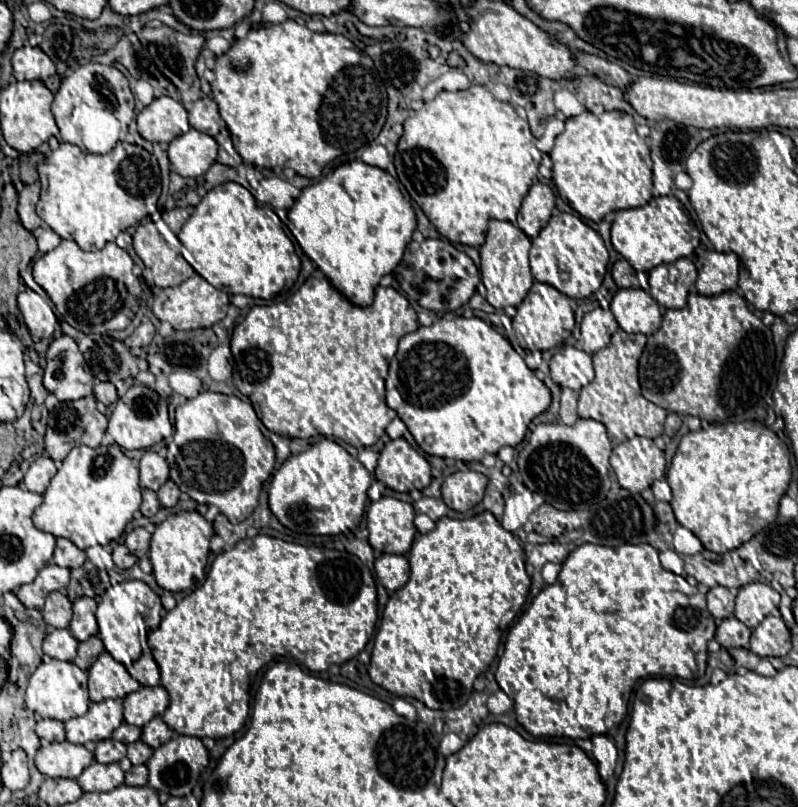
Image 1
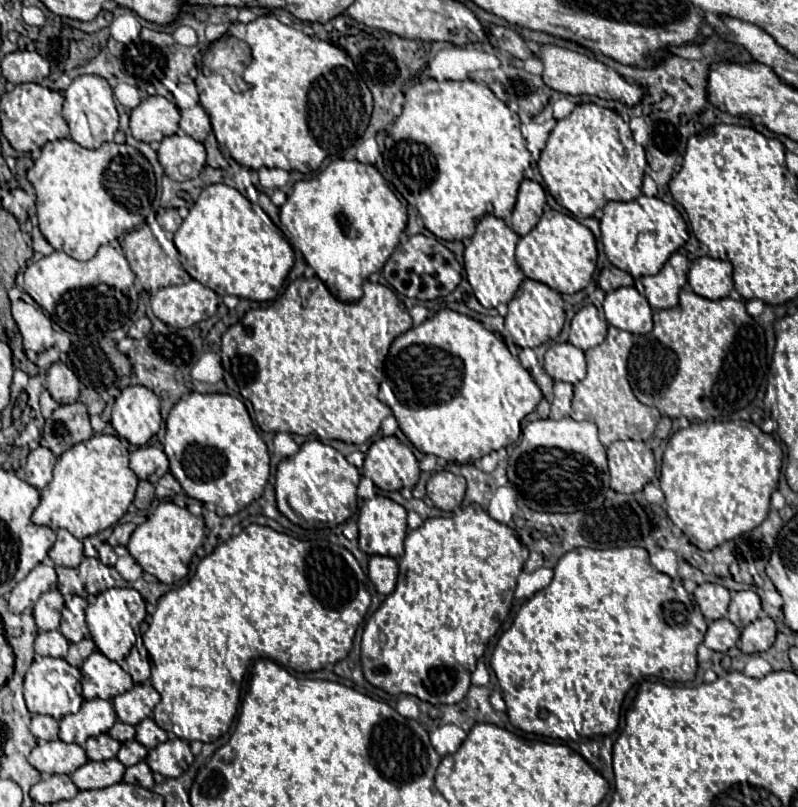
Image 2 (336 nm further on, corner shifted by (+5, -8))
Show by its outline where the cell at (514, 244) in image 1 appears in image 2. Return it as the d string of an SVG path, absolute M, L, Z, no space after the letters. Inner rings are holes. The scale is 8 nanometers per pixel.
M486 215L476 225L476 233L470 239L470 245L464 251L464 269L466 279L474 289L476 299L486 307L498 307L500 303L510 303L514 293L518 291L520 283L524 281L524 273L516 265L514 249L518 243L518 235L504 223L504 219L496 219L492 215Z

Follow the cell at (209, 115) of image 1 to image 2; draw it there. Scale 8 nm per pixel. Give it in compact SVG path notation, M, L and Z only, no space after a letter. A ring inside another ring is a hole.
M196 105L192 109L184 109L182 111L182 119L180 119L180 129L186 135L194 137L196 141L204 141L208 137L208 133L212 131L210 117L204 111L204 107L202 105Z

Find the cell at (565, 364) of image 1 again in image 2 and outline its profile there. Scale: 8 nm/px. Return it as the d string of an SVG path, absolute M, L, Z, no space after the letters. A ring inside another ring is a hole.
M556 343L544 355L544 369L554 381L574 385L586 377L585 352L570 343Z

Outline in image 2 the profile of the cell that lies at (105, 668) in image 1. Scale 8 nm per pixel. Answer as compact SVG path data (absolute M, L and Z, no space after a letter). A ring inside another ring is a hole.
M94 651L82 665L82 697L84 699L112 699L134 687L132 677L122 667L100 651Z

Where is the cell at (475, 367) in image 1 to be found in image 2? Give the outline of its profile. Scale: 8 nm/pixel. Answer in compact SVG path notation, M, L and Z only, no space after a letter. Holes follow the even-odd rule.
M444 309L444 311L438 311L434 317L426 319L424 323L412 327L410 331L406 331L404 335L400 335L392 347L390 347L390 353L386 357L386 377L388 377L388 385L392 387L392 395L394 399L388 401L390 403L390 409L402 429L402 433L410 439L410 443L420 451L420 453L428 453L428 455L436 455L444 461L450 461L450 463L476 463L478 459L482 459L484 455L488 455L490 451L498 451L502 447L508 447L508 443L516 443L518 437L521 434L521 421L536 409L536 405L542 401L542 391L540 387L534 383L532 375L522 367L522 363L518 359L514 359L508 351L508 347L504 345L502 337L488 331L482 323L474 321L472 317L468 315L462 315L462 313L456 313L456 311L450 311L450 309Z

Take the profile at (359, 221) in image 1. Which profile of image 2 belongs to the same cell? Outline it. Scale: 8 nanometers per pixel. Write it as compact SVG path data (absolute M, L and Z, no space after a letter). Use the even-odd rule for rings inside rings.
M336 159L320 175L308 181L298 181L280 207L280 229L294 249L302 251L306 263L316 271L320 281L336 295L336 299L354 303L362 297L362 283L372 275L380 273L392 251L396 249L400 235L407 226L407 208L388 187L386 179L374 165L360 161Z

